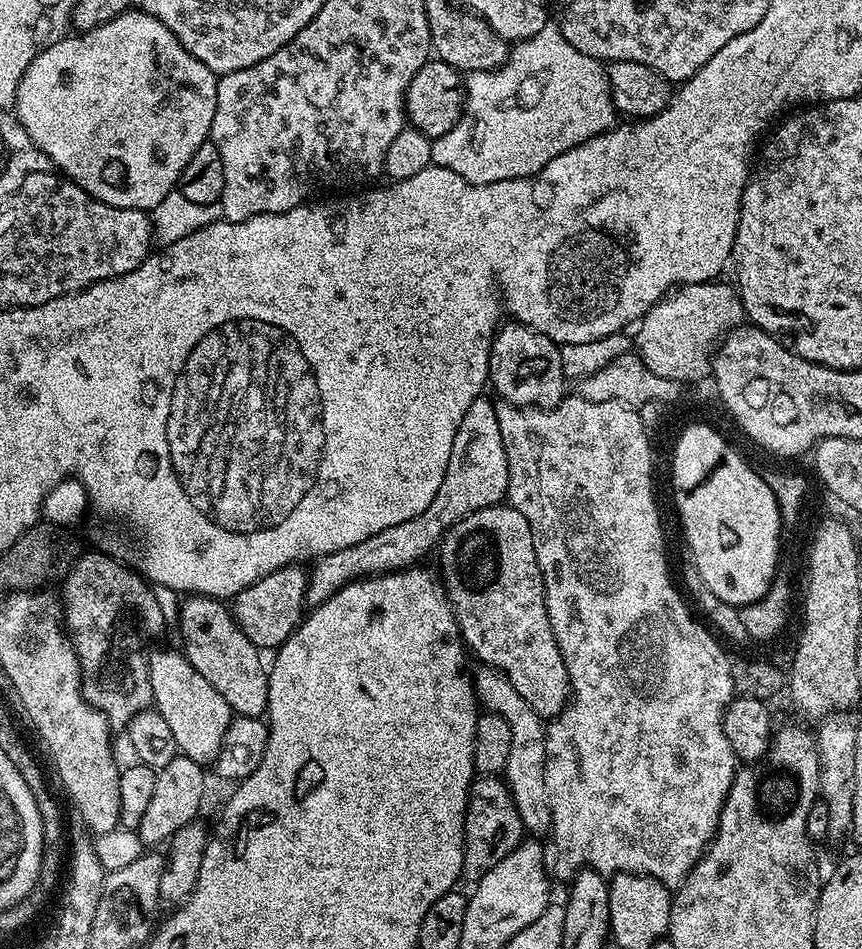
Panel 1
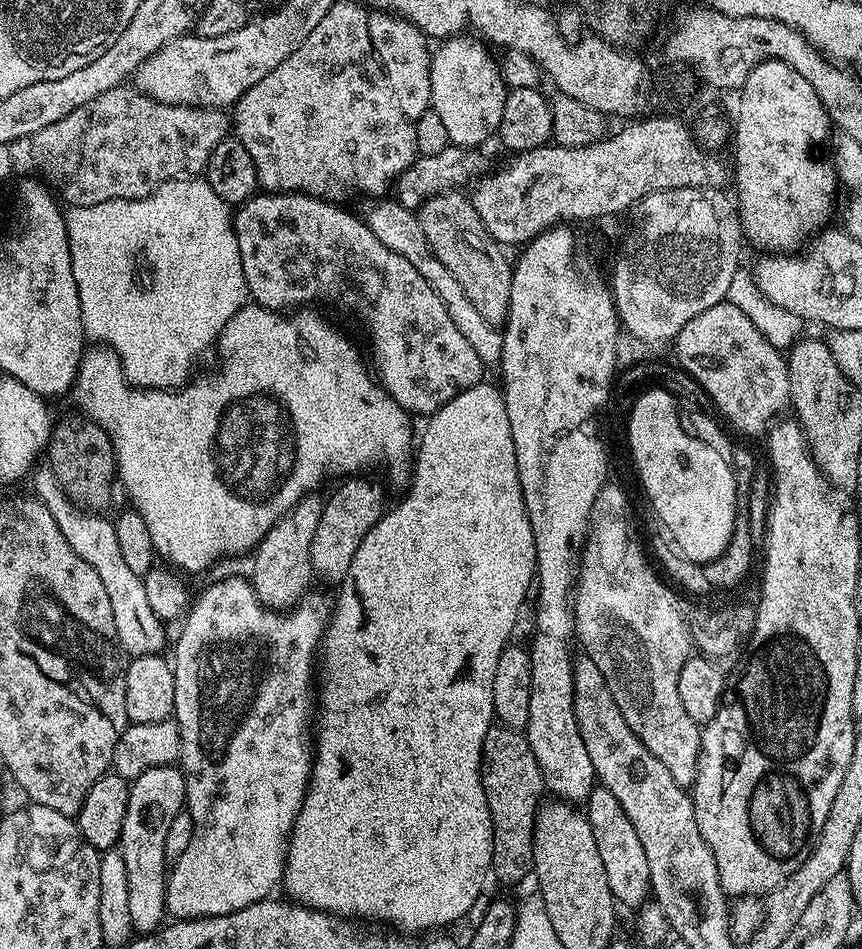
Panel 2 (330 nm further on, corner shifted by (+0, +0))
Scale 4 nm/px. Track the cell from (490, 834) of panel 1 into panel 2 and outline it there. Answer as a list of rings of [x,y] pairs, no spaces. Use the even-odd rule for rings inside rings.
[[[493,726],[486,734],[486,742],[482,742],[480,777],[492,819],[491,875],[504,884],[520,884],[534,872],[536,814],[542,803],[540,795],[546,792],[527,735],[514,728]]]

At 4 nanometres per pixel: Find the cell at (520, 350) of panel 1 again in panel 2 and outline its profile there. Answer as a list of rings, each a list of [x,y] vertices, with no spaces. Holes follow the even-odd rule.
[[[460,190],[439,192],[419,208],[418,215],[422,234],[426,234],[426,242],[430,242],[430,250],[438,262],[458,278],[462,290],[466,290],[466,298],[470,298],[478,314],[482,314],[486,322],[503,325],[508,319],[513,261],[504,257],[505,249],[486,230],[471,199]]]

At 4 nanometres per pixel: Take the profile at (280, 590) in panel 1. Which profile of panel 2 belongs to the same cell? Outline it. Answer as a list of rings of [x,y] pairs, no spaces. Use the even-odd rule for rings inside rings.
[[[360,474],[345,479],[344,484],[332,497],[327,497],[318,530],[314,532],[314,542],[310,544],[312,571],[332,586],[339,585],[354,562],[354,553],[362,546],[362,538],[376,525],[386,511],[384,492],[372,480],[363,480]]]

